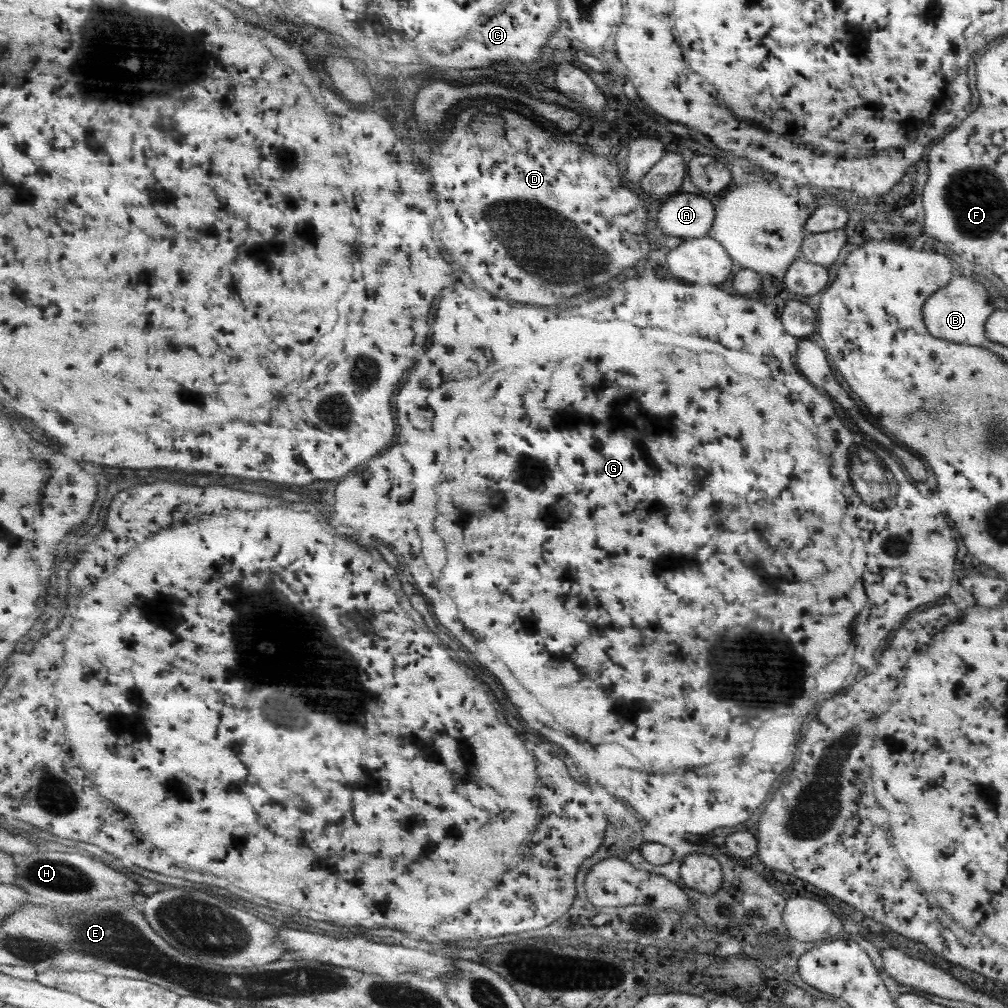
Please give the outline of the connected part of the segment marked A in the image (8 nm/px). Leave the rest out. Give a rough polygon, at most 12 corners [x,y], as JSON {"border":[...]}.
{"border":[[679,192],[655,215],[669,236],[697,238],[714,222],[705,198]]}

